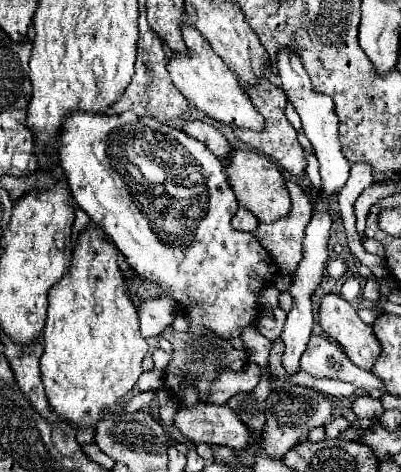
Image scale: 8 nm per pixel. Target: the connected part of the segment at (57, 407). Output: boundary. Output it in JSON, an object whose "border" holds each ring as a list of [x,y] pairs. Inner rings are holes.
{"border":[[[94,221],[88,223],[84,231],[80,231],[72,263],[66,275],[50,289],[48,293],[48,321],[44,327],[44,353],[40,357],[42,383],[52,405],[52,411],[60,417],[68,419],[74,425],[94,427],[102,417],[102,411],[110,405],[122,401],[138,377],[142,375],[142,359],[148,353],[148,343],[140,333],[138,311],[126,293],[124,275],[118,267],[118,249],[110,243],[102,227]]]}

